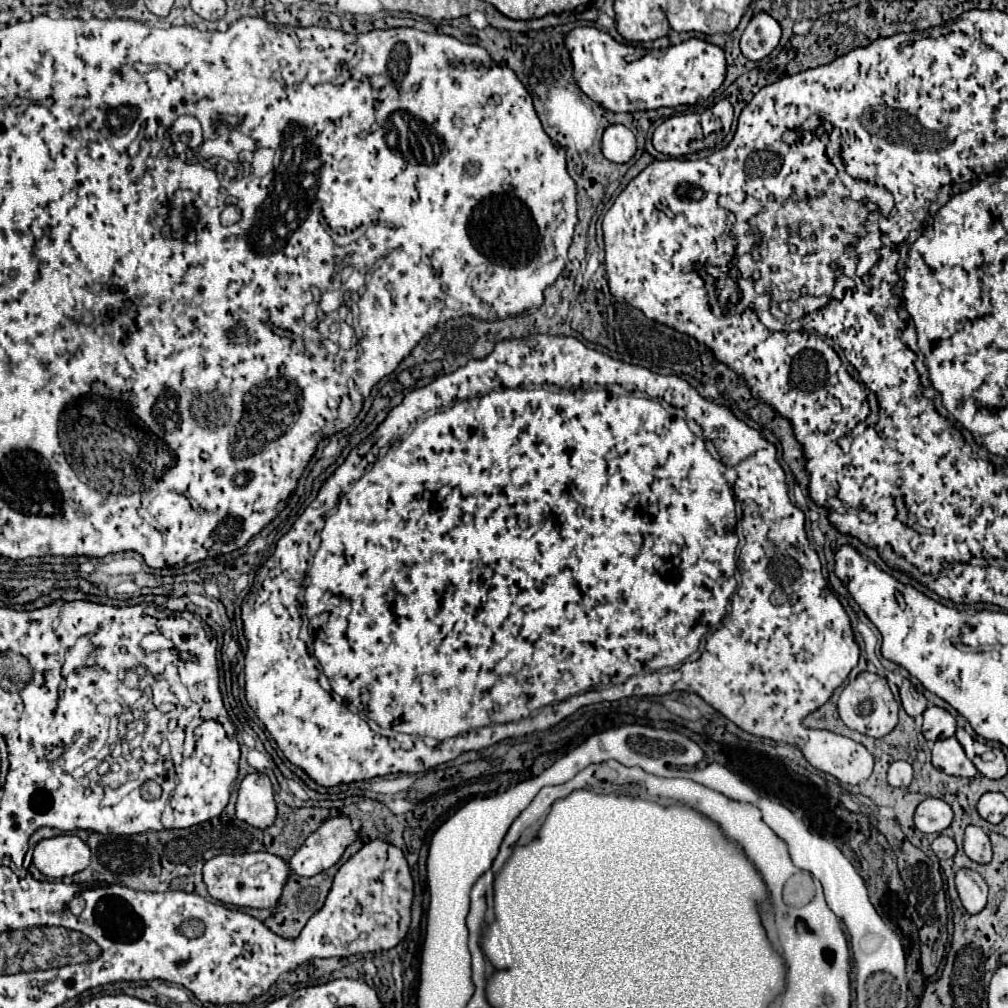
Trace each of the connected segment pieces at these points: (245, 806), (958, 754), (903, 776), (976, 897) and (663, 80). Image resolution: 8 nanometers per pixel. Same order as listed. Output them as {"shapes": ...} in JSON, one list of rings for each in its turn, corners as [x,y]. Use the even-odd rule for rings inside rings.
{"shapes":[[[[251,773],[241,781],[237,797],[237,817],[253,827],[265,829],[275,821],[275,801],[271,781],[263,773]]],[[[955,737],[937,741],[933,747],[933,765],[947,775],[957,777],[973,777],[977,773],[975,765],[965,755],[963,747]]],[[[893,761],[889,765],[887,771],[887,781],[891,787],[899,787],[899,789],[907,789],[911,785],[913,779],[913,769],[907,761]]],[[[959,869],[955,873],[955,887],[959,893],[959,899],[963,907],[969,913],[979,913],[987,903],[987,883],[977,871],[971,869]]],[[[575,27],[569,37],[565,37],[565,45],[573,59],[573,73],[579,89],[595,103],[615,113],[691,105],[707,99],[725,79],[723,51],[701,39],[683,41],[657,55],[645,53],[637,57],[631,45],[617,43],[609,33],[597,27]]]]}

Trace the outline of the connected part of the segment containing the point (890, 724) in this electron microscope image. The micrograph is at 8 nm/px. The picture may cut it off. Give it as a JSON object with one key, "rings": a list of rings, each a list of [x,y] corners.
{"rings":[[[859,673],[855,681],[851,681],[839,701],[837,701],[837,707],[839,707],[839,717],[841,721],[849,727],[849,729],[855,729],[859,733],[865,733],[869,737],[883,737],[887,733],[893,731],[893,727],[897,725],[897,701],[893,699],[893,693],[885,681],[885,677],[879,677],[875,673]]]}

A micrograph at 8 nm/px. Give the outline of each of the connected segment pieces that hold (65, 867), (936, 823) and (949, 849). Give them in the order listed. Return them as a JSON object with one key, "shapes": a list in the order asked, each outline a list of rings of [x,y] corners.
{"shapes":[[[[59,835],[43,839],[33,851],[33,865],[47,877],[59,879],[75,875],[89,865],[91,851],[75,835]]],[[[935,797],[923,799],[915,809],[915,825],[923,833],[941,833],[953,821],[951,807]]],[[[939,835],[933,843],[931,843],[931,849],[933,853],[939,857],[939,859],[949,859],[955,855],[957,847],[955,847],[955,841],[951,837],[945,837],[945,835]]]]}

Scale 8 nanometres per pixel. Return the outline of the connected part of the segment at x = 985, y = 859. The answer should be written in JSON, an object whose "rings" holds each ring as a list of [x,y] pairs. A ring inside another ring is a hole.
{"rings":[[[969,825],[965,829],[965,835],[963,835],[963,849],[967,853],[969,859],[977,861],[977,863],[989,863],[991,861],[991,843],[989,843],[989,837],[987,833],[977,827],[977,825]]]}

